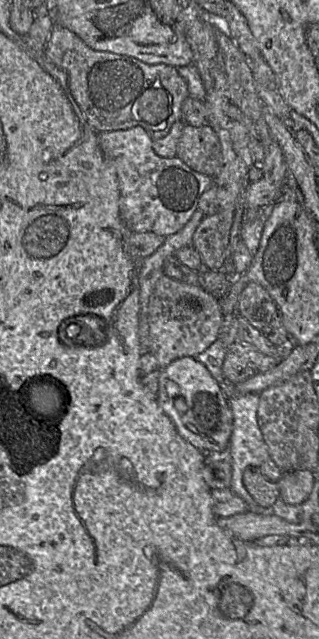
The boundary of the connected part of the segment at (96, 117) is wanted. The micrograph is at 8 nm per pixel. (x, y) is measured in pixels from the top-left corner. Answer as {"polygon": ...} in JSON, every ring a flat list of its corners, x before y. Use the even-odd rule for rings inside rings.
{"polygon":[[58,23,53,26,44,53,67,73,70,93,97,133,139,126,157,140,166,136,175,122,182,121,182,105,189,92,186,81,175,67,147,64,126,55,93,50]]}

